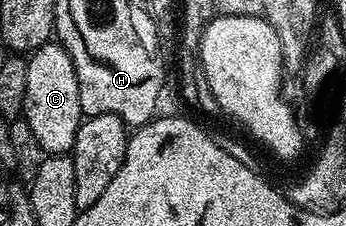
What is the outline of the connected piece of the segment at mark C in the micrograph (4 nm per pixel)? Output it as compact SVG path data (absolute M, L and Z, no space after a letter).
M49 42L36 49L27 57L28 69L22 82L24 88L24 112L22 119L30 126L38 146L45 154L63 156L71 153L74 138L82 123L80 95L78 94L78 74L74 62L64 45Z

